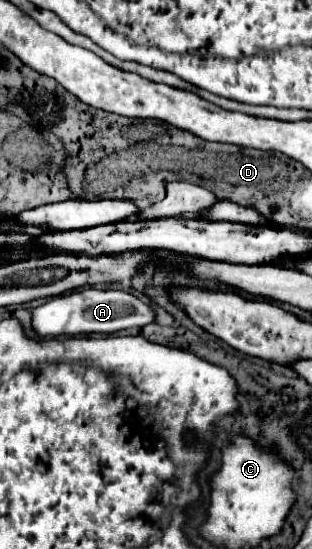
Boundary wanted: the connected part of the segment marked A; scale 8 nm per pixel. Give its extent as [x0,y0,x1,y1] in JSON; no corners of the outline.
[30,288,154,338]

